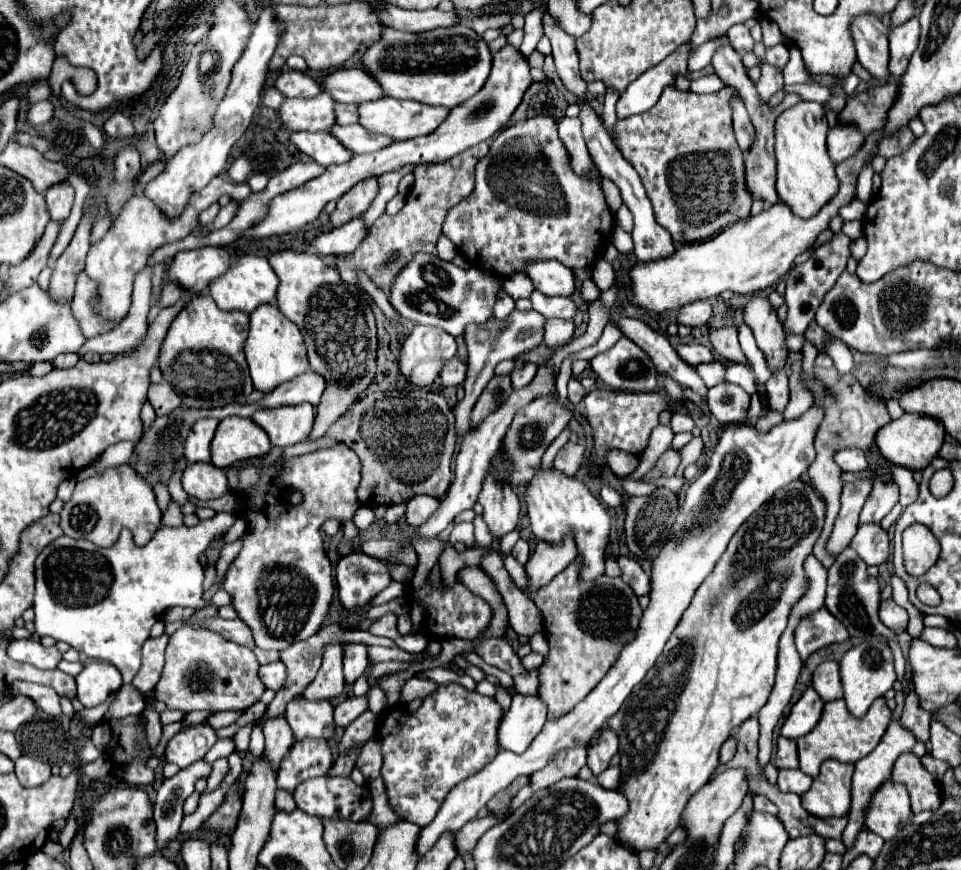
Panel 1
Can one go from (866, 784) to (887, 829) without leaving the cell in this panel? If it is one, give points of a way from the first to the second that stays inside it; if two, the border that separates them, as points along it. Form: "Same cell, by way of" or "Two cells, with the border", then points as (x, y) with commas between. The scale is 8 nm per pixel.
Two cells, with the border (866, 828), (865, 816), (873, 794), (884, 783), (887, 783), (887, 780), (891, 779)

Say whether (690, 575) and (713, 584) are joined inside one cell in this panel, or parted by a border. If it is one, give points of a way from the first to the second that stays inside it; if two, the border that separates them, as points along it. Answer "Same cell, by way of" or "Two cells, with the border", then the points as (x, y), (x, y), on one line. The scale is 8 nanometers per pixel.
Two cells, with the border (663, 650), (671, 634), (675, 631), (683, 612), (689, 607), (697, 588), (711, 574), (735, 532), (753, 515)

